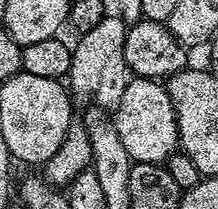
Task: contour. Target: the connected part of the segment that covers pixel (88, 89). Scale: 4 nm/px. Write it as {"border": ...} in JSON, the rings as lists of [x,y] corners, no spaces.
{"border":[[[106,16],[100,19],[100,22],[93,23],[80,36],[79,43],[74,43],[69,86],[78,101],[80,98],[83,102],[99,102],[100,108],[103,109],[100,111],[111,112],[133,77],[130,68],[125,64],[125,36],[128,25],[119,19]]]}

